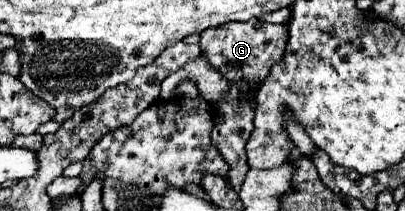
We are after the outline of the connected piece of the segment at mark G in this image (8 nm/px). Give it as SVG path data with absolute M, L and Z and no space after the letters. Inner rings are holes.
M259 18L247 22L227 22L225 26L203 30L201 34L199 42L201 56L213 66L213 70L217 70L229 82L229 90L225 92L225 96L217 104L211 104L211 114L213 114L211 142L229 164L229 182L237 192L249 172L245 144L253 132L253 118L255 118L251 98L255 96L253 92L259 88L261 80L269 76L271 66L283 58L287 42L289 42L289 32L285 24L269 24Z

